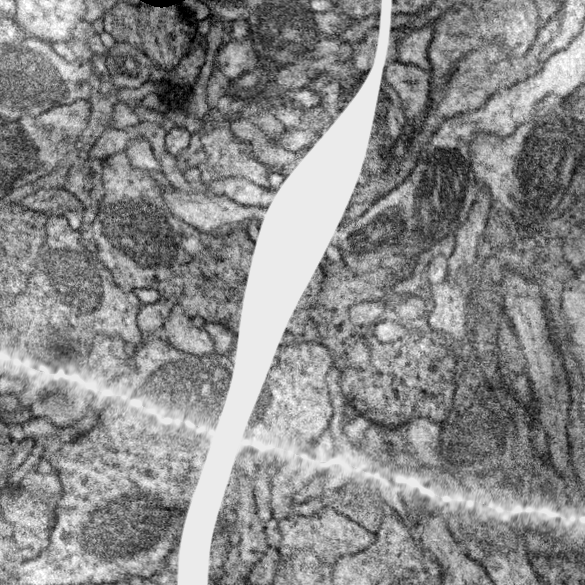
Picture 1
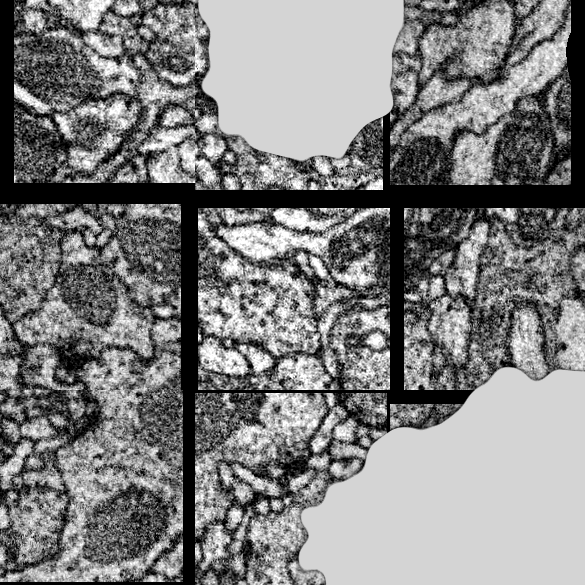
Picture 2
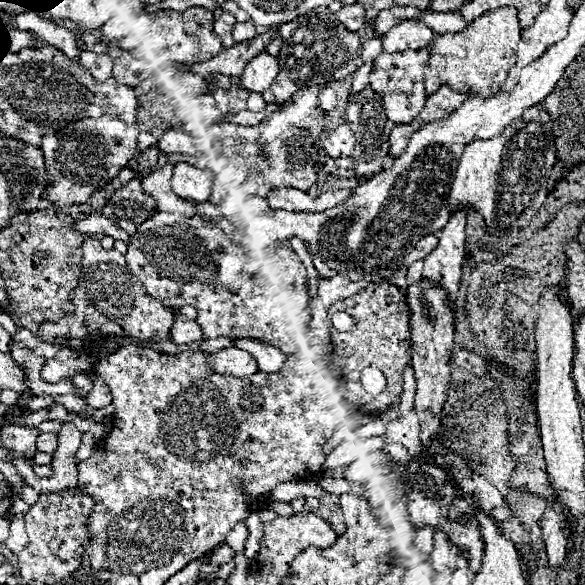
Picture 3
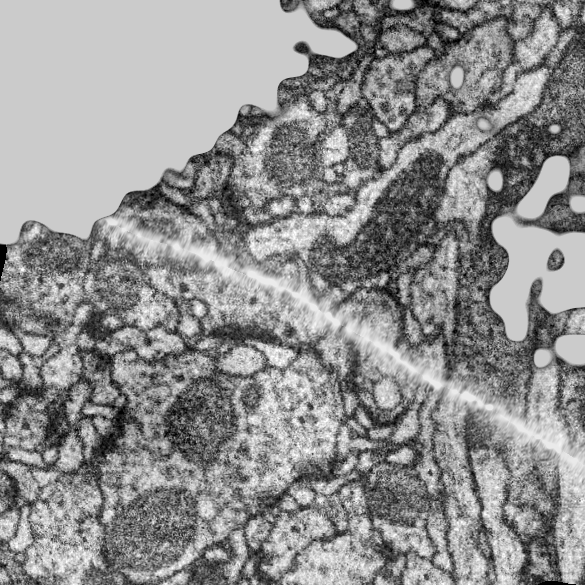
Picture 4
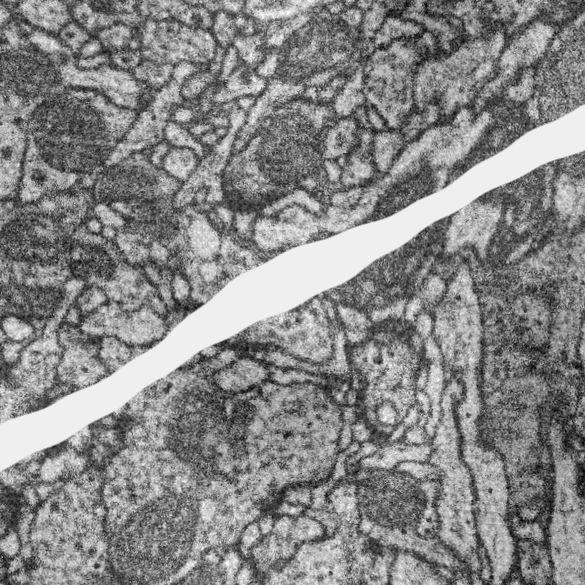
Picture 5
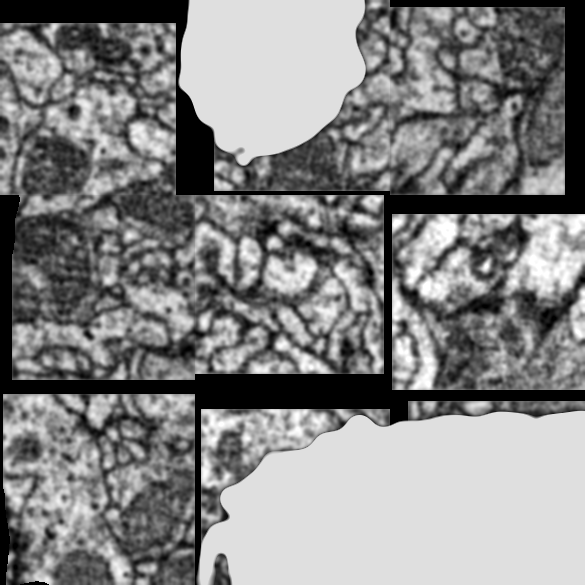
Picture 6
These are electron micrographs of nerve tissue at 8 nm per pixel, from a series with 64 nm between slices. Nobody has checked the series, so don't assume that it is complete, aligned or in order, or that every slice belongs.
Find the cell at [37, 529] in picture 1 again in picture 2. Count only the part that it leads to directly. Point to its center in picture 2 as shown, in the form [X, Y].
[37, 520]

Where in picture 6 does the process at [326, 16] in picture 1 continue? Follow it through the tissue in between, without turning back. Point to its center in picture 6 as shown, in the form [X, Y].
[385, 25]

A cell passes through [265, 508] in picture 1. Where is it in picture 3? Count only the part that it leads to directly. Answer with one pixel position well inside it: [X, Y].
[240, 533]

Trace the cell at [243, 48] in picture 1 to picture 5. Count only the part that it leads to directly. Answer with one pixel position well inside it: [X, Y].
[245, 83]

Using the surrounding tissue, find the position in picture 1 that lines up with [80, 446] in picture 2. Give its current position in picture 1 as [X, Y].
[81, 446]

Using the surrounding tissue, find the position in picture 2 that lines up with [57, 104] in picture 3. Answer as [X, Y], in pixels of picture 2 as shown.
[66, 83]

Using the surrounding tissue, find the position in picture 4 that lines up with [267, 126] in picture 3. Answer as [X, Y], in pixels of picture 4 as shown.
[262, 130]

